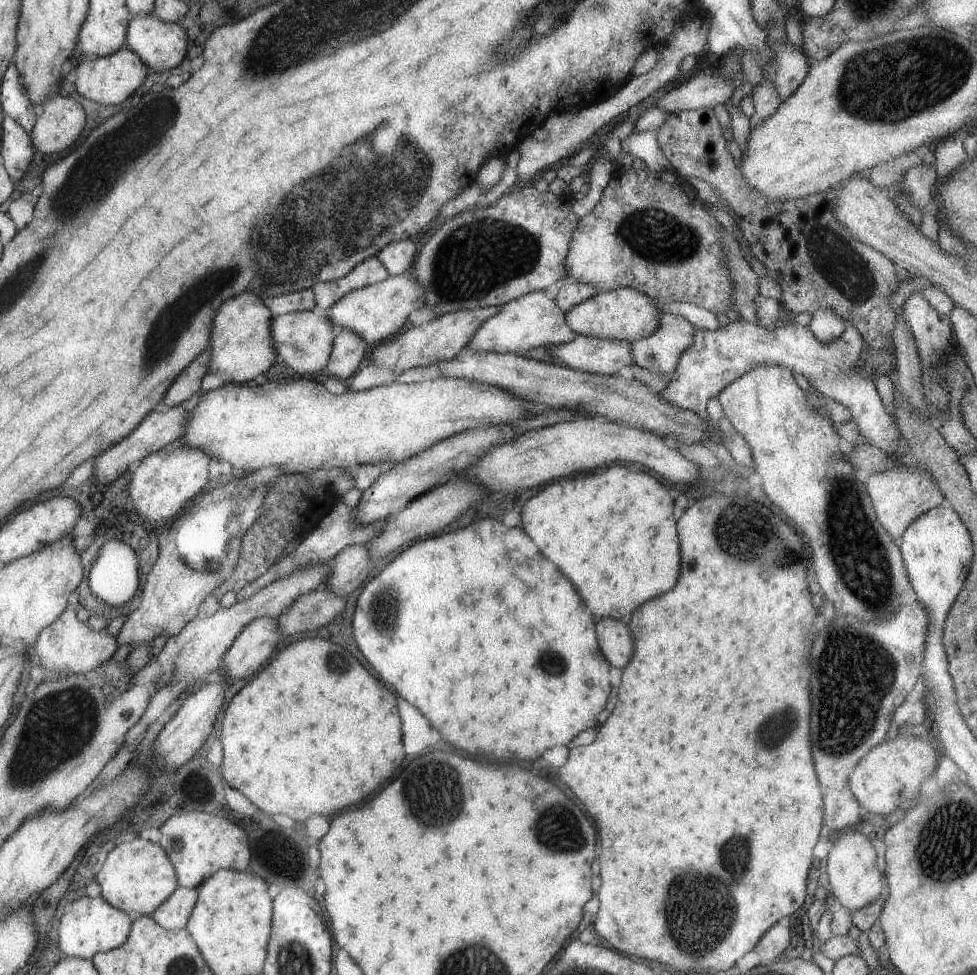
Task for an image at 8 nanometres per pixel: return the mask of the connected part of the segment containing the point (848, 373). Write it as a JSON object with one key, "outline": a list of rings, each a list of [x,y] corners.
{"outline":[[[741,318],[726,326],[720,325],[716,330],[696,329],[693,341],[681,354],[674,374],[670,375],[668,387],[659,395],[702,419],[710,419],[707,416],[710,398],[717,397],[747,370],[759,364],[785,366],[794,373],[803,374],[812,388],[823,396],[846,406],[851,419],[858,425],[860,438],[888,452],[893,450],[893,445],[902,435],[897,420],[886,410],[873,380],[858,370],[864,346],[863,338],[853,324],[848,324],[848,330],[832,343],[821,343],[809,326],[794,323],[769,331]]]}

